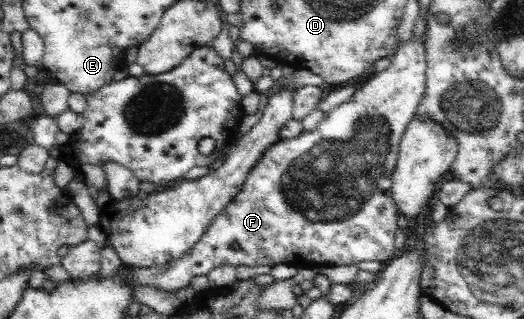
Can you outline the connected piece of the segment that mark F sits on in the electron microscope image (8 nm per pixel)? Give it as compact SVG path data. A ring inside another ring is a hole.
M412 35L407 41L401 43L391 57L389 66L383 71L377 72L344 103L338 105L329 113L325 113L324 119L315 129L310 131L303 130L298 137L273 143L273 146L270 146L268 151L265 151L257 159L257 163L254 163L253 167L249 169L249 173L245 175L245 181L241 183L241 189L233 195L233 199L229 199L229 203L225 203L225 207L221 207L221 213L213 215L213 221L209 223L205 233L201 233L197 243L193 243L191 249L181 253L177 259L173 259L173 261L169 261L165 265L135 268L132 271L132 281L139 286L148 285L164 291L176 291L181 289L181 287L187 288L191 279L196 275L207 275L211 269L221 267L221 265L233 265L235 267L270 265L273 267L279 264L287 264L297 269L319 269L334 265L355 265L362 261L380 261L385 264L391 260L392 256L398 253L394 239L395 231L398 229L397 219L399 219L399 212L395 208L395 202L390 199L391 171L395 167L405 130L409 122L414 118L413 115L417 109L417 104L421 101L425 89L426 61L424 39L425 35Z

